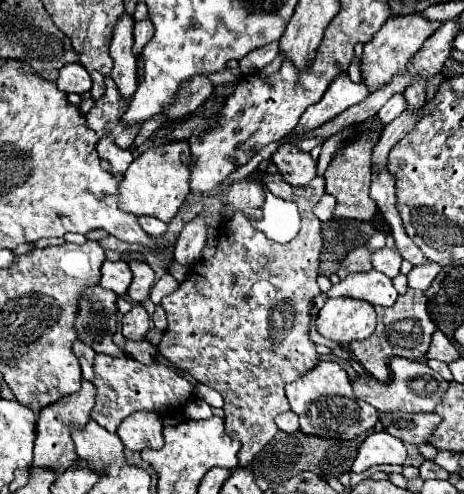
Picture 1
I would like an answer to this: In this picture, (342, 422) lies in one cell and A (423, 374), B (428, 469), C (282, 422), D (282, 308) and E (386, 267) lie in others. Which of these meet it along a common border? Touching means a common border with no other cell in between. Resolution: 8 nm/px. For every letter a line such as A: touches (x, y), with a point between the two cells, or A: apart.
A: touches (362, 399)
B: apart
C: touches (297, 417)
D: touches (294, 381)
E: apart

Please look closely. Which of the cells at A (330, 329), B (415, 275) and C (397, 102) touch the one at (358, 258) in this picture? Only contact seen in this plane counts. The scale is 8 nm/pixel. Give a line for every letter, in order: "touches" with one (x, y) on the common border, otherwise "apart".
A: apart
B: apart
C: apart

